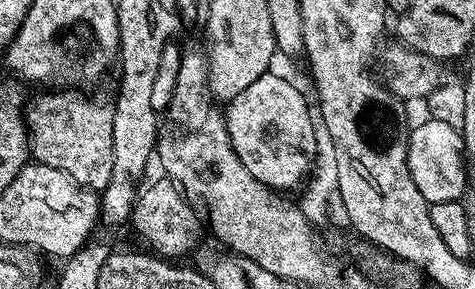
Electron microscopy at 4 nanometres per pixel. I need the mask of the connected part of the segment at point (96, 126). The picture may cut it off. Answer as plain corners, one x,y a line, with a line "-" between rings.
53,93
57,95
45,95
42,99
37,99
33,103
33,108
27,111
27,134
31,140
31,155
36,162
51,165
51,169
59,169
67,172
76,183
82,187
87,187
91,191
102,192
105,186
111,181
111,169
113,168
113,110
112,106
105,103
96,103
93,99
88,99
85,93

